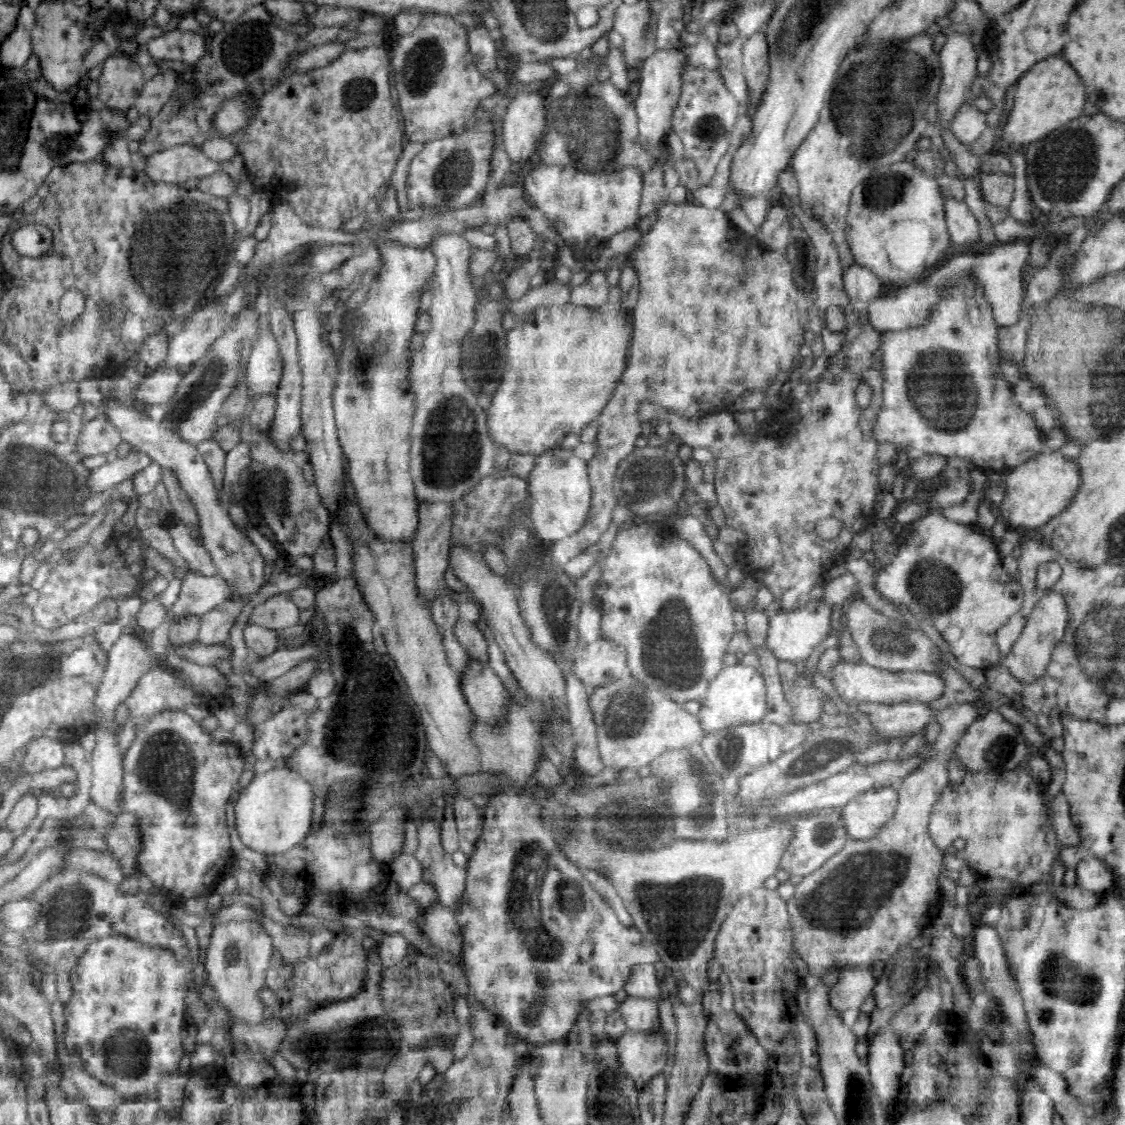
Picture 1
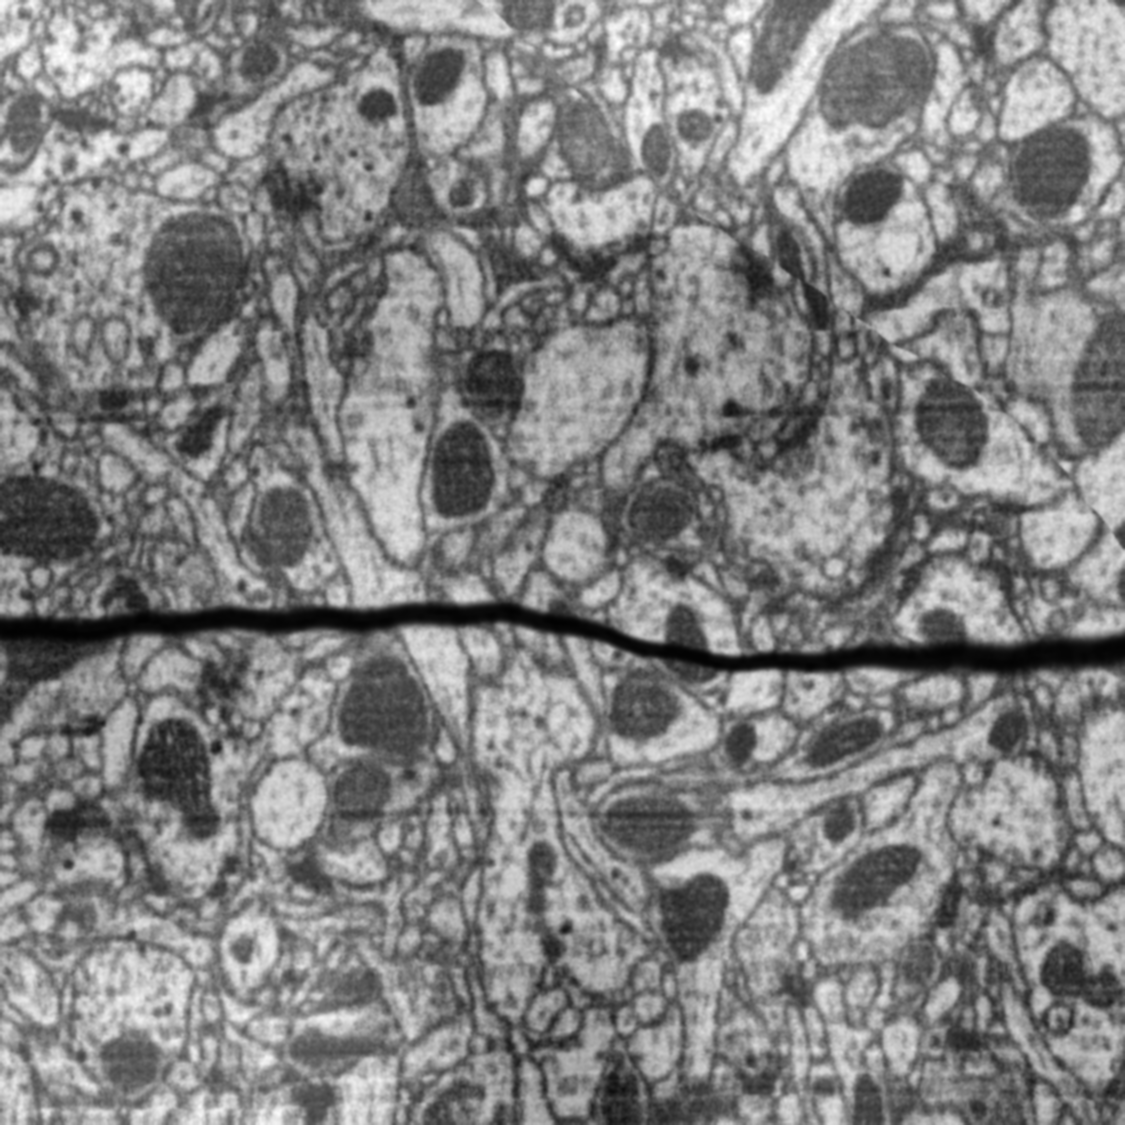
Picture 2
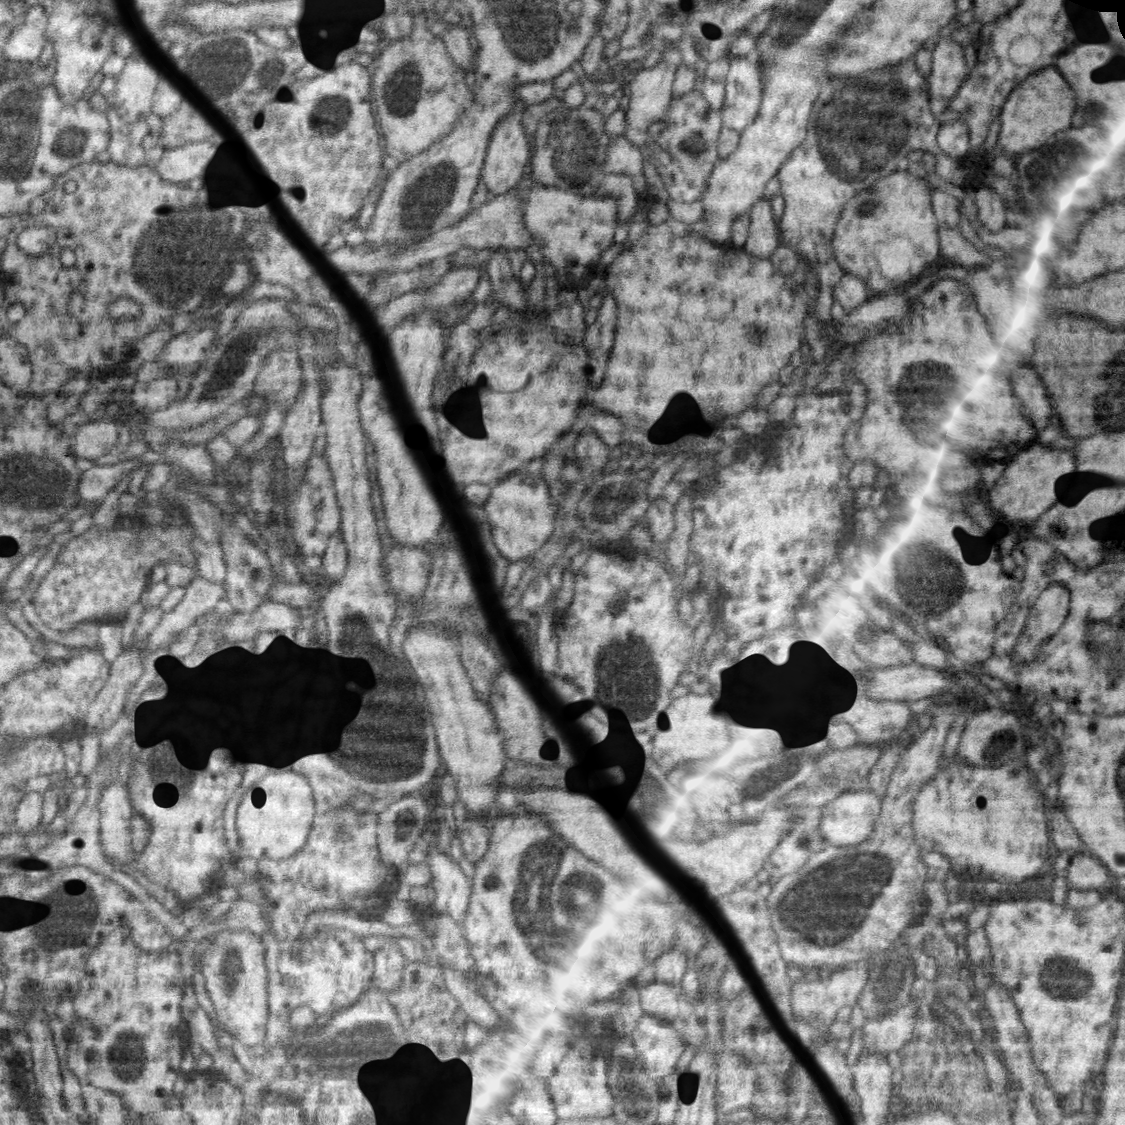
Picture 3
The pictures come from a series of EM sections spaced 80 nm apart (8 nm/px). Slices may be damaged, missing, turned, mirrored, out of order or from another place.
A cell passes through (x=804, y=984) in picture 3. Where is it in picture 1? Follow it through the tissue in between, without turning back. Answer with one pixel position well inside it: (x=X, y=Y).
(x=855, y=984)

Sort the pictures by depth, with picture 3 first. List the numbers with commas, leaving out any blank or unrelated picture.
3, 1, 2

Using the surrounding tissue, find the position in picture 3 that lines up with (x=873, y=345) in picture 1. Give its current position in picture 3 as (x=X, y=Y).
(x=859, y=360)

